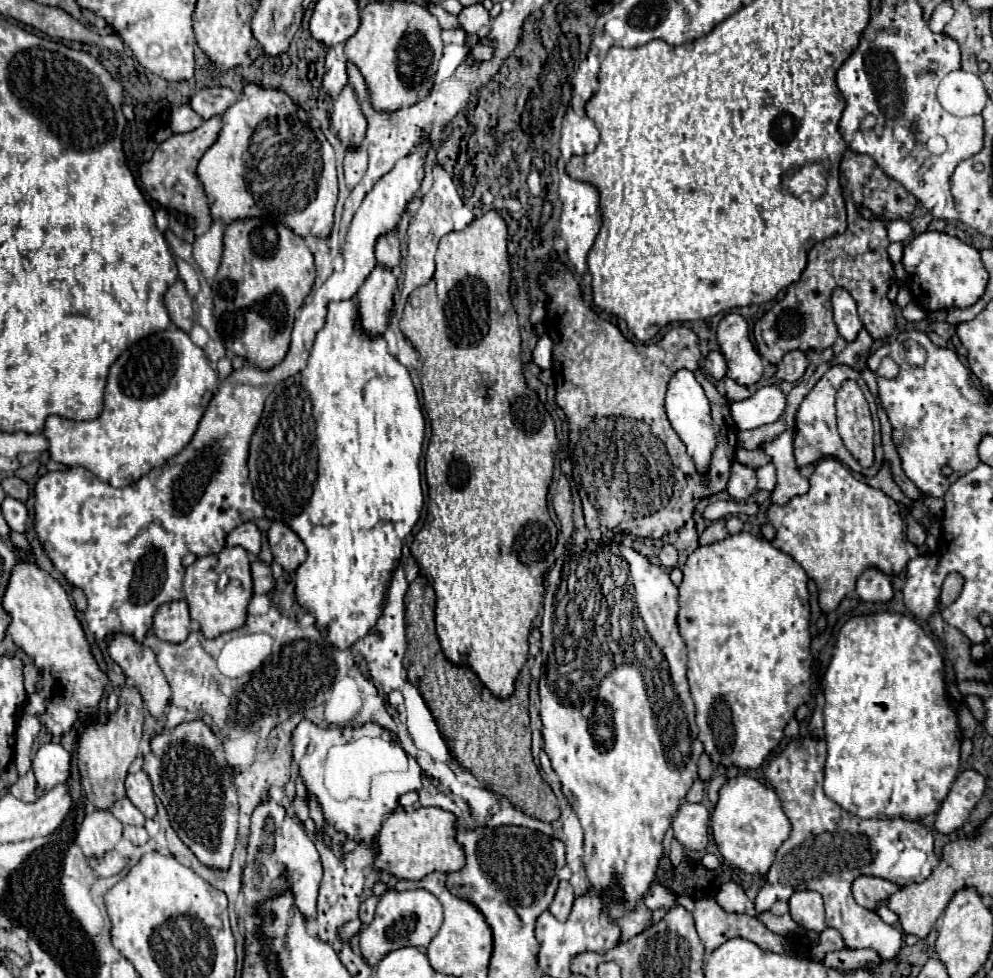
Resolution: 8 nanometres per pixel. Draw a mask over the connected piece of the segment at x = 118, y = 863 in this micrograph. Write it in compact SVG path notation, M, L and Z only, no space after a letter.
M108 851L108 855L104 855L104 859L88 859L86 857L86 863L92 867L92 871L96 875L110 877L126 867L126 857L122 857L118 851Z

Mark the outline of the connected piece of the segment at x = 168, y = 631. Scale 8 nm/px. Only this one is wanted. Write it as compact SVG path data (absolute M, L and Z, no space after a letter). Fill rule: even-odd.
M186 601L164 603L154 615L154 633L162 641L180 643L190 633L190 613Z

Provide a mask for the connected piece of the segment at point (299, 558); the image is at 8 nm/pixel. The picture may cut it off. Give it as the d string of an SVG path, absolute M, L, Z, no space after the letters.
M272 521L268 541L274 553L274 561L280 563L286 571L294 571L306 559L306 547L302 539L286 523Z

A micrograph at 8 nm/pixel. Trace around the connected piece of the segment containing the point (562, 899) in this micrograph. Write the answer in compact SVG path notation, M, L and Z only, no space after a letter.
M560 881L558 891L556 891L556 897L554 897L552 905L550 905L550 913L552 913L558 921L566 921L568 915L570 915L572 903L574 903L572 885L570 885L568 881Z

